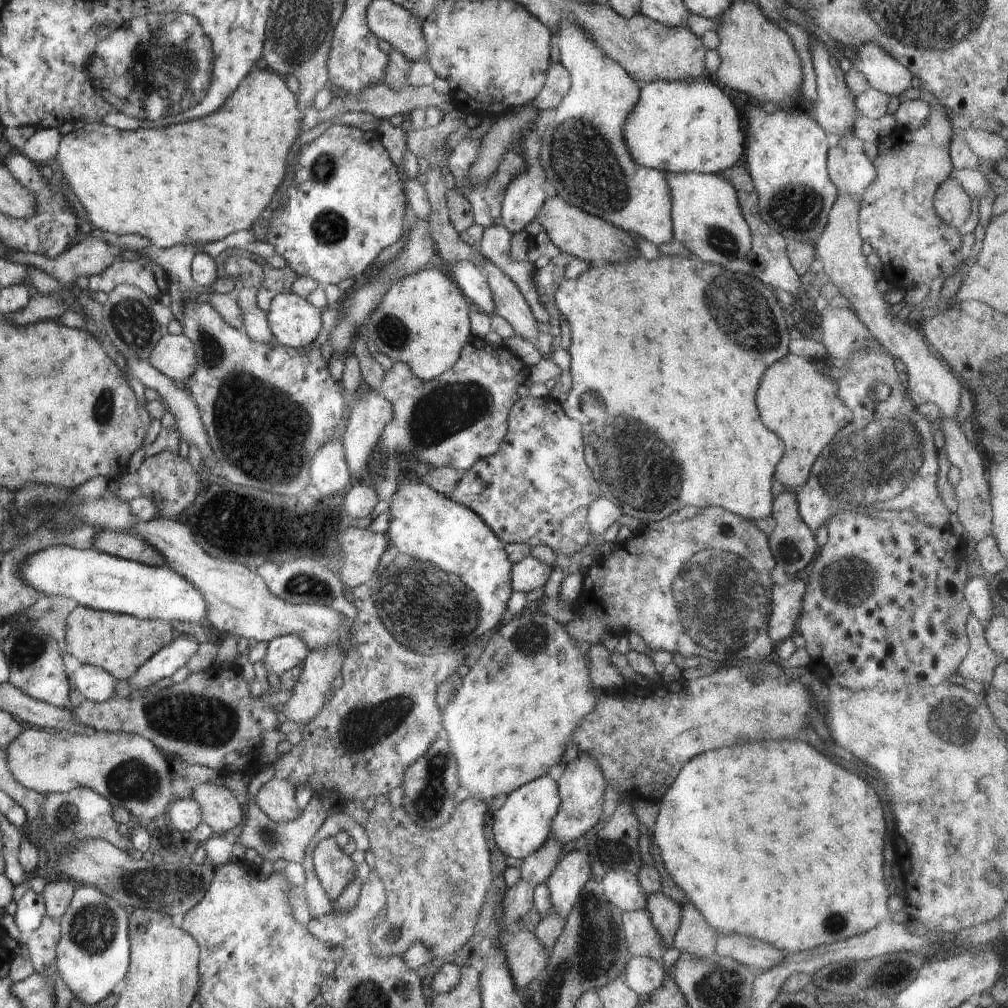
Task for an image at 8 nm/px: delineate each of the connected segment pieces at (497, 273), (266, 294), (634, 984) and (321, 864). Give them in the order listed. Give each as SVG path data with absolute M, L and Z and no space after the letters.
M486 257L481 269L492 292L494 313L507 320L519 337L535 342L540 332L538 322L518 286Z
M230 248L226 250L226 254L222 252L220 256L233 256L241 255L250 258L253 262L260 264L263 269L263 284L260 290L258 290L258 308L260 308L264 313L269 312L269 306L271 301L281 293L291 293L292 284L297 280L298 275L292 271L289 267L282 269L273 269L267 262L266 258L253 254L247 253L246 251L241 251L237 248Z
M634 956L625 966L622 979L636 994L647 997L664 984L666 972L661 962L648 957Z
M335 837L320 840L313 850L312 859L316 876L332 901L357 876L356 865L338 846Z

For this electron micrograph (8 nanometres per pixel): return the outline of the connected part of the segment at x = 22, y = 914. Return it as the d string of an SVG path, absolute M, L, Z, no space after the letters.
M27 888L25 894L16 902L16 914L15 919L16 926L21 931L31 933L36 930L42 918L46 915L46 904L43 894L32 891L31 888Z

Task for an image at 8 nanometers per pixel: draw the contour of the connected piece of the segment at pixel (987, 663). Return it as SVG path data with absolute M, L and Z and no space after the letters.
M972 614L967 618L966 634L969 642L968 654L960 663L958 673L962 678L978 680L980 684L984 684L987 693L995 692L991 680L997 665L997 654L988 646L985 627Z

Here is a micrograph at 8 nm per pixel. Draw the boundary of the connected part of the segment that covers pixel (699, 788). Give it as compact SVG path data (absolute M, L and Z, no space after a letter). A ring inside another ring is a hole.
M772 740L746 742L746 744L736 744L730 748L700 754L682 766L674 783L657 803L660 806L660 813L654 824L654 846L659 850L662 863L674 885L684 892L687 900L698 908L698 912L702 913L706 922L717 934L723 936L742 934L763 940L786 953L795 953L824 948L832 942L867 933L891 916L886 908L888 894L886 894L886 884L882 878L884 818L882 818L882 808L880 808L880 800L876 792L850 772L846 772L846 778L844 778L844 770L840 766L836 766L834 762L828 762L826 756L822 756L820 752L814 752L812 746L800 740L782 740L782 744L780 740L778 742L772 742ZM830 848L832 848L832 874L830 874L830 866L828 870L820 874L812 872L814 862L822 862L822 864L826 862Z

